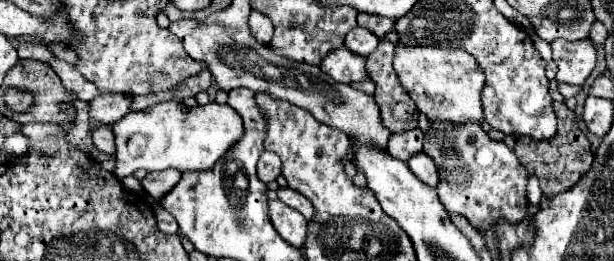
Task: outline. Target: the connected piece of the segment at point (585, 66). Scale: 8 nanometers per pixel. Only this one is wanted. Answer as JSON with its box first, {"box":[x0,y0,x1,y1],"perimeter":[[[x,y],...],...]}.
{"box":[553,40,597,84],"perimeter":[[[553,40],[553,62],[557,64],[557,82],[567,84],[583,84],[595,68],[597,52],[591,40],[581,42],[565,42]]]}

